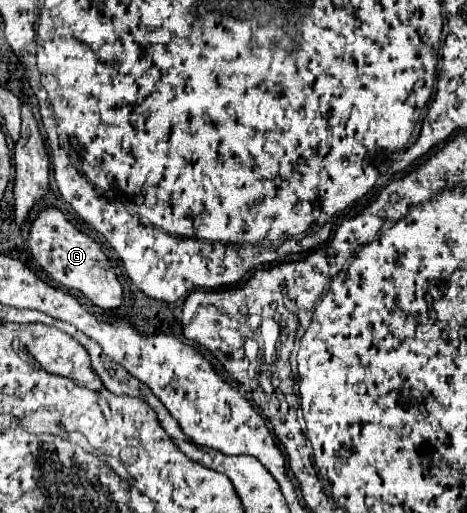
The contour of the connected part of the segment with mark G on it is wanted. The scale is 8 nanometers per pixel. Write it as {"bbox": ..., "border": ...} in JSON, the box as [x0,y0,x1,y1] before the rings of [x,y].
{"bbox":[29,208,123,310],"border":[[[45,208],[37,212],[29,230],[29,250],[35,262],[65,288],[81,290],[93,304],[105,310],[121,306],[123,288],[109,264],[109,258],[103,254],[99,244],[85,232],[79,232],[61,210]]]}

